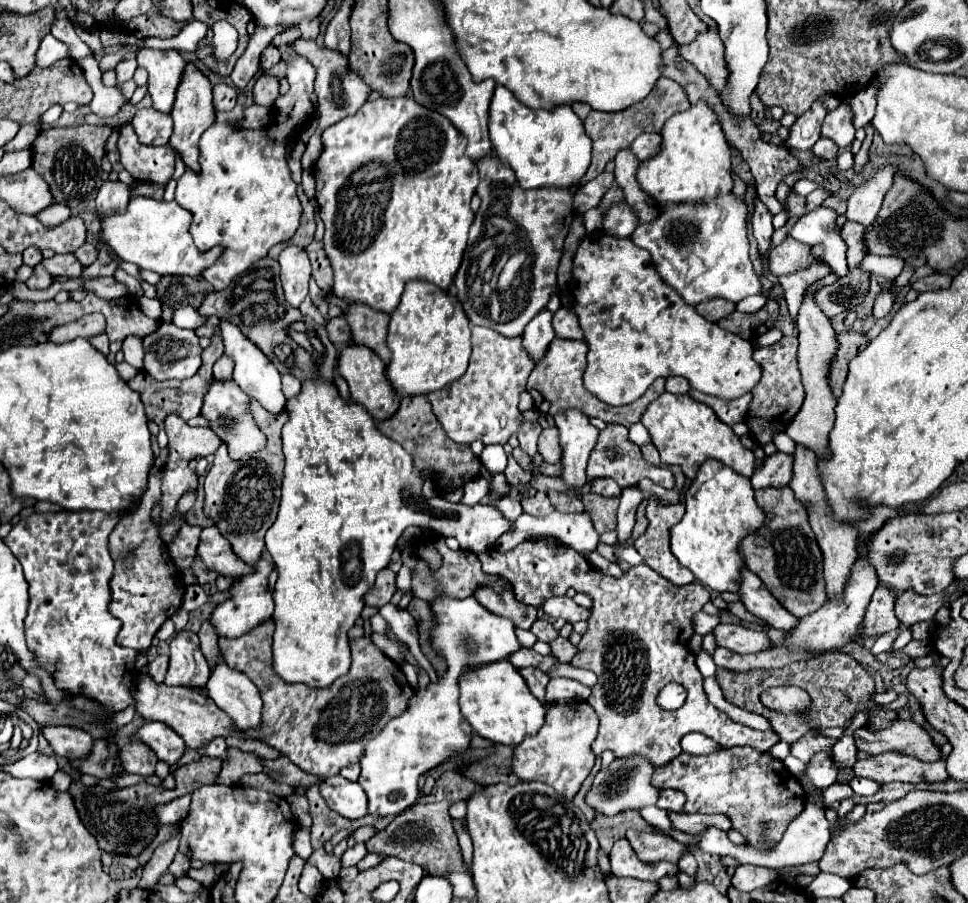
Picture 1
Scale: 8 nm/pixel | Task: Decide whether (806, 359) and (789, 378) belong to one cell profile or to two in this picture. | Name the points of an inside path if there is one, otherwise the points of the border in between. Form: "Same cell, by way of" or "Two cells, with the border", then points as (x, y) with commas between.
Two cells, with the border (785, 432), (791, 420), (799, 413), (804, 402), (804, 386), (797, 366), (798, 336)

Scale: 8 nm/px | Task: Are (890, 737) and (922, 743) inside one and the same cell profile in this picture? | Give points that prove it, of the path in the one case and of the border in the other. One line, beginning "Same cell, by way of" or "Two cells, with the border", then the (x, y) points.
Same cell, by way of (906, 738)

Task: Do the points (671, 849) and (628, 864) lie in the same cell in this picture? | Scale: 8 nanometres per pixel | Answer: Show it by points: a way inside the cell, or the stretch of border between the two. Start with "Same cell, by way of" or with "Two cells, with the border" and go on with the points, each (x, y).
Two cells, with the border (624, 837), (629, 841), (631, 848), (633, 848), (635, 854), (637, 855), (637, 858), (641, 862), (655, 863), (667, 861), (673, 864), (678, 864)

